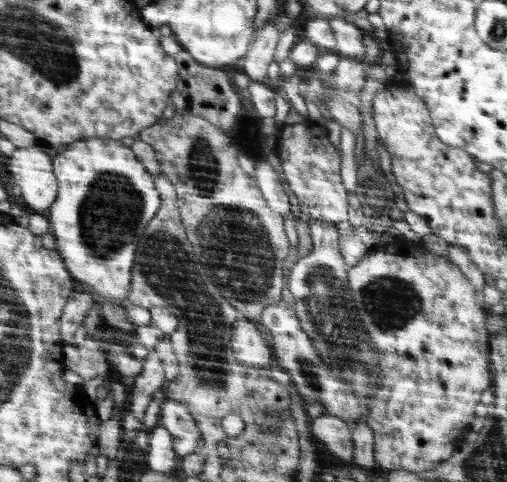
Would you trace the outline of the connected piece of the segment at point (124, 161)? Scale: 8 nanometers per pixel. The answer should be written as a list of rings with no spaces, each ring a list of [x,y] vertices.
[[[88,138],[86,142],[74,142],[74,146],[68,146],[64,152],[60,152],[56,157],[54,157],[54,170],[56,177],[58,178],[59,190],[57,200],[54,202],[54,205],[48,210],[45,214],[48,222],[50,223],[50,228],[52,234],[56,237],[56,251],[65,261],[67,270],[74,278],[77,278],[81,285],[90,287],[92,290],[96,290],[98,300],[124,300],[126,296],[130,298],[128,290],[130,290],[131,283],[131,270],[134,266],[134,259],[136,254],[136,244],[146,228],[146,224],[154,218],[156,210],[160,208],[160,194],[156,192],[157,188],[154,188],[156,184],[156,178],[152,178],[153,175],[149,171],[144,170],[145,165],[132,154],[132,148],[120,144],[120,141],[116,139],[108,138]]]

